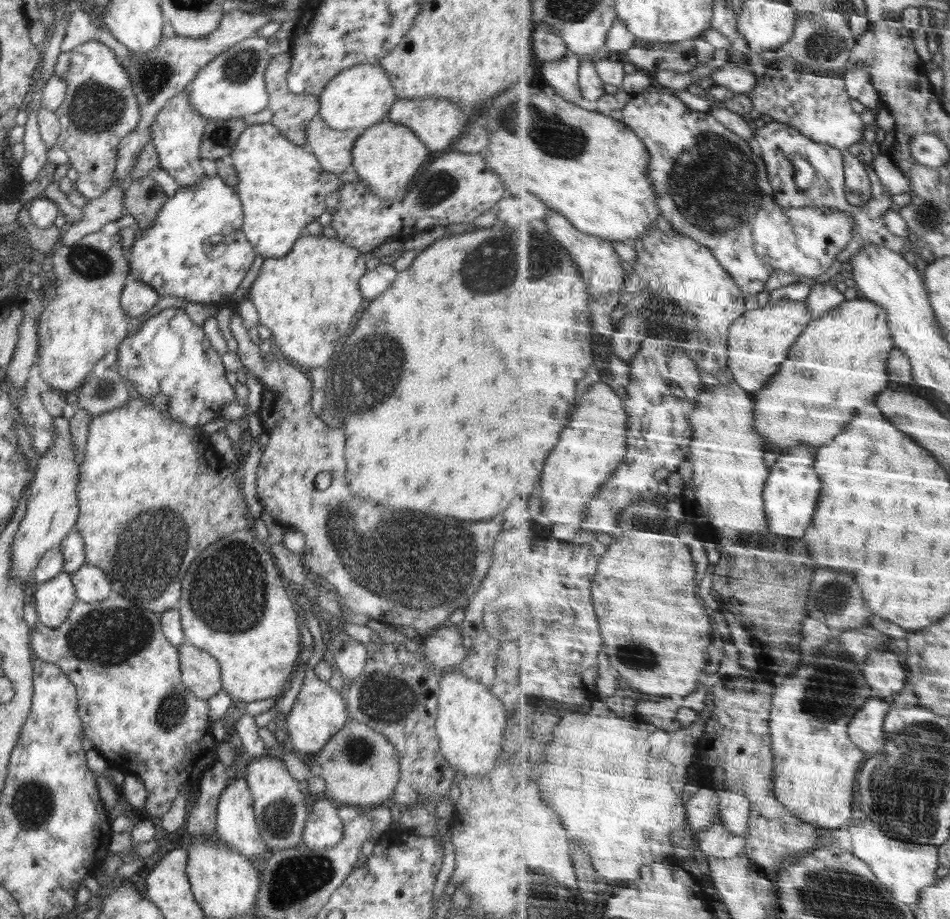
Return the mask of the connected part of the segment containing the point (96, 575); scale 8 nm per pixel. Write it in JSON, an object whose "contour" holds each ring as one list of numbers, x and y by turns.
{"contour":[[84,564,72,574,72,585,76,589,76,597,82,602,100,602,112,594,112,584,106,573,90,564]]}

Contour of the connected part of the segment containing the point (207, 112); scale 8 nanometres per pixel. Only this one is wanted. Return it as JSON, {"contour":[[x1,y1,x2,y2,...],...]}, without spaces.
{"contour":[[252,35,233,44,222,54,217,54,204,66,186,88,196,113,208,120,245,119,268,108,269,94,264,75,272,57,266,51,270,44,272,39]]}

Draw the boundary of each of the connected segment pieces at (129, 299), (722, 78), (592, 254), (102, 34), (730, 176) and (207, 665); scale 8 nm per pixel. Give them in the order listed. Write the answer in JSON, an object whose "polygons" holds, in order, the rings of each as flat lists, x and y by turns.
{"polygons":[[[133,274,124,279,120,306,130,317,138,317,148,312,160,299,159,294,147,284,136,280]],[[728,63,722,67,720,72,716,72,712,76,715,85,727,87,736,95,748,95,756,86,758,86,758,78,756,74,751,72,750,67,746,63]],[[551,214,540,224,543,230,552,233,554,238,572,254,572,258,577,262,581,277,591,286,592,298,591,307,592,323,596,331,606,337,611,337,615,333,618,322,614,321,614,314,618,313,623,293,624,283,627,281,628,273,622,266,622,258,616,253,615,245,610,239,586,234,575,225,564,214]],[[78,8,70,14,70,21,68,27,66,27,66,35,61,43,60,50,61,52,74,50,80,43,92,39,108,45,118,58,129,59,131,57,127,46,114,38,108,29,92,24,90,15]],[[650,87,644,93,636,95,622,110,625,123,632,129,635,129,636,134,648,144,648,150,651,151,651,168,649,170,649,177,652,184,655,186,657,192,657,202,664,213,664,217,671,223,671,226,678,234,688,235,703,245,714,250,715,255,719,261,727,267,728,272,736,279,740,288,744,291,746,298,755,298,760,292,767,291,767,284,775,276,777,270,783,270,792,274,813,277,822,276,828,272,828,268,832,268,832,264,836,260,840,260,841,252,852,242,855,235,855,228,857,222,854,215,848,215,844,211,837,209,828,209,826,207,802,207,802,208,782,208,781,204,776,200,776,189,772,186,769,179,769,168,767,162,762,155,756,155,753,152,752,144,744,139,742,136,736,134,731,128,728,128,723,122,712,115,712,112,696,112,690,110,688,104,684,104,680,98,676,98,674,94,668,93,668,88]],[[188,643,177,649,181,679,192,695,208,700,222,691,220,665,209,652]]]}

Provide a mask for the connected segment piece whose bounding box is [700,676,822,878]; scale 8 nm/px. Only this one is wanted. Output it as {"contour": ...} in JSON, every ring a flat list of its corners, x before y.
{"contour":[[742,676,724,679,716,683,715,715,708,721,701,740,702,760,714,772,712,782,716,788,726,786,747,796,752,801,751,828,749,829,745,854,766,867,770,877,776,877,780,869,793,864,806,853,820,848,820,828,818,824,798,818,778,800,775,779,775,751,771,733,771,714,774,709,776,687,771,682,752,680,744,682]]}

